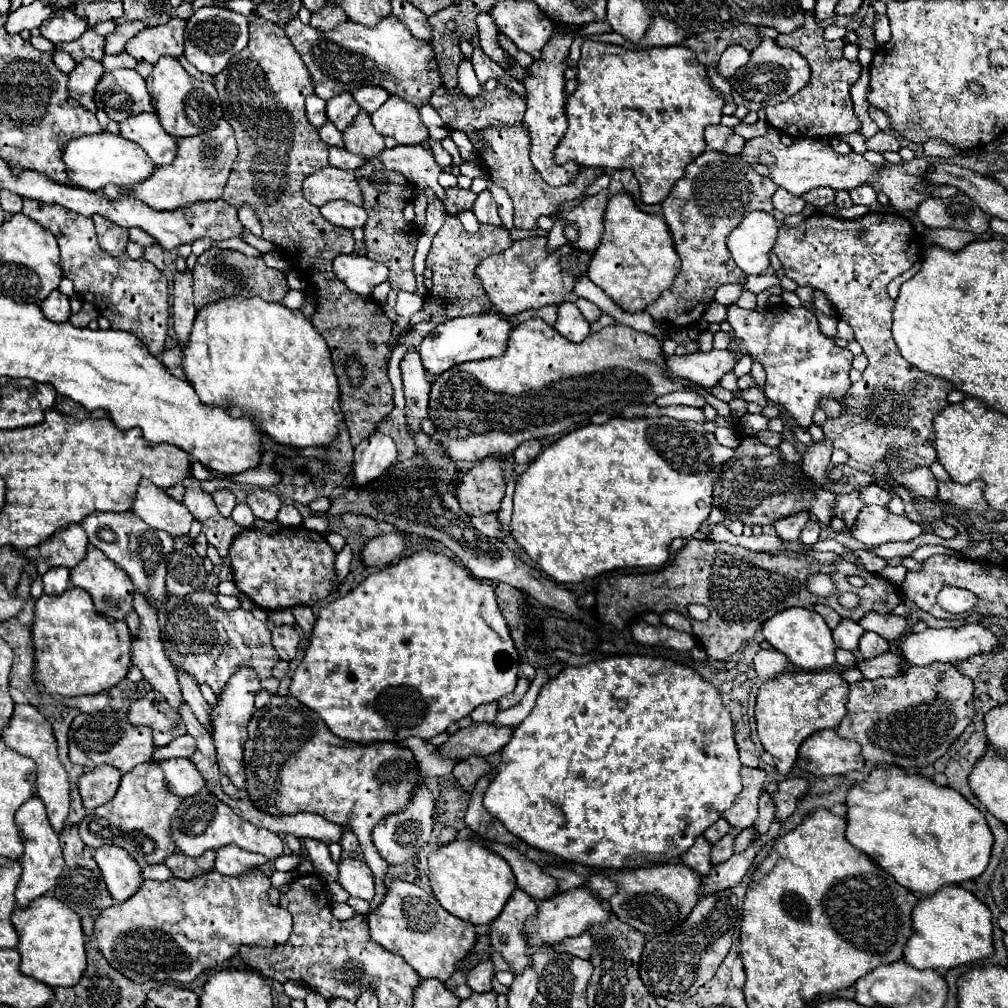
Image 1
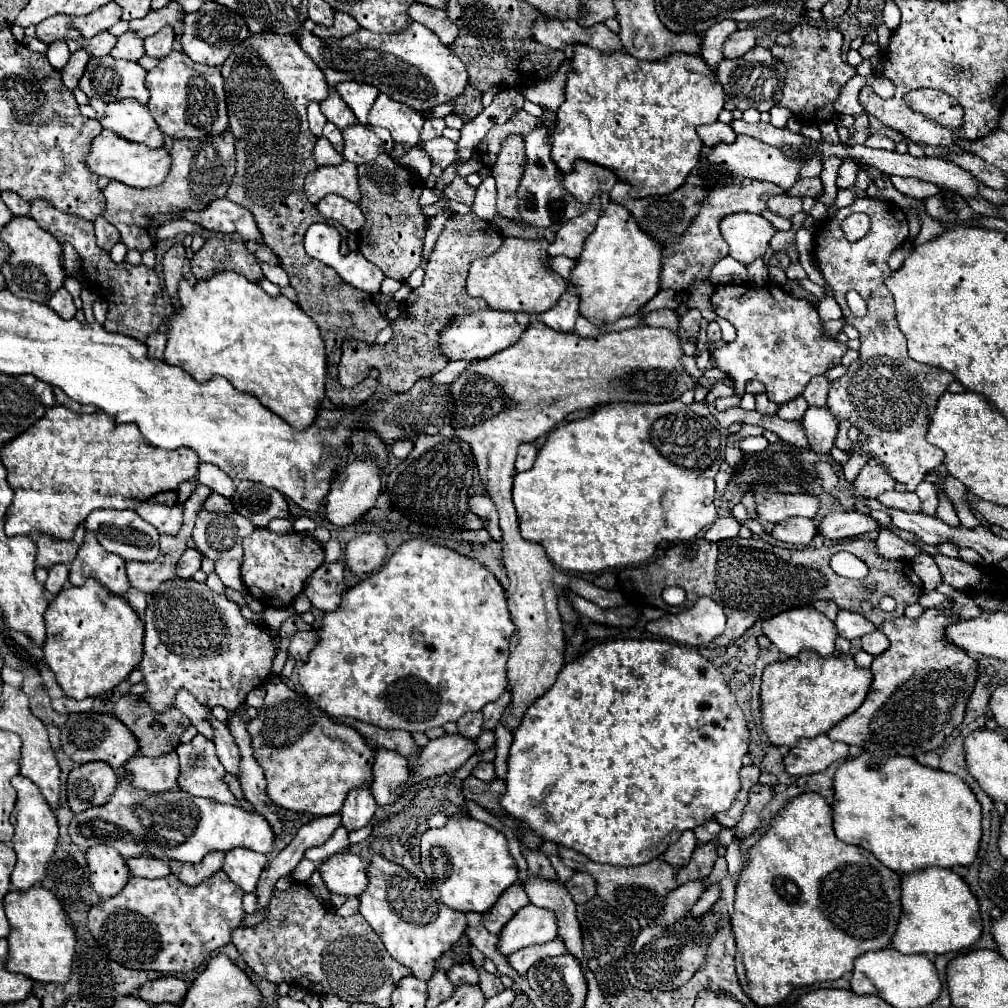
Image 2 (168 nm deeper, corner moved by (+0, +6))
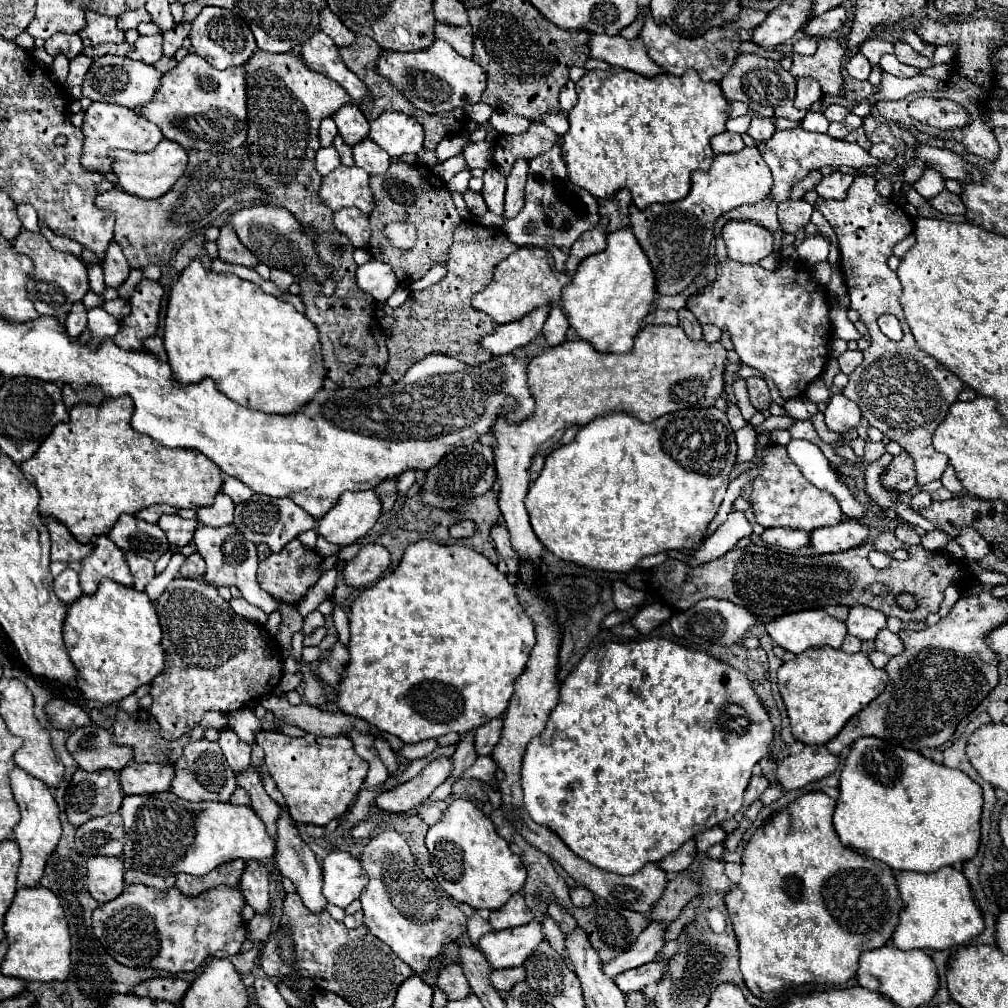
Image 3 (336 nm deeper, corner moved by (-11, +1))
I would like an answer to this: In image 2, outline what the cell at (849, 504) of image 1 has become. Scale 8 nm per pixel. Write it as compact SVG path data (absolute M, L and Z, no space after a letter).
M868 461L860 475L854 481L854 495L858 499L864 497L876 497L884 491L892 491L896 485L896 479L884 469L884 465L880 465L880 461Z

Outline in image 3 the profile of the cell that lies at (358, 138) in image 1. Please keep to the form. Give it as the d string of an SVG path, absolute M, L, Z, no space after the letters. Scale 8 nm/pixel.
M365 138L363 142L353 146L353 160L355 166L363 168L369 174L385 174L391 156L381 146L371 142L371 138Z

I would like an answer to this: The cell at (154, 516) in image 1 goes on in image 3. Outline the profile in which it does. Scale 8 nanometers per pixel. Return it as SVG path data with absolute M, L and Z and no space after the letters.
M163 514L157 524L165 532L169 542L175 542L177 546L187 546L197 530L197 520L185 520L181 516L169 516L169 514Z

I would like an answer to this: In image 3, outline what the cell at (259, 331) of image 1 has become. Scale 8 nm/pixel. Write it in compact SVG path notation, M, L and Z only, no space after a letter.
M193 260L171 288L171 300L165 316L165 350L169 366L179 382L191 384L213 378L231 400L245 408L267 414L295 414L323 388L325 366L319 342L319 330L305 314L297 312L289 302L265 294L257 284L241 280L235 274L205 272L199 260Z

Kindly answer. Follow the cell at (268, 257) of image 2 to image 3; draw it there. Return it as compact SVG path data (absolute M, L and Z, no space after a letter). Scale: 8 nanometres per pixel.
M271 270L271 280L273 280L273 282L277 284L277 288L283 290L283 292L287 292L289 286L295 282L293 274L289 274L287 270Z

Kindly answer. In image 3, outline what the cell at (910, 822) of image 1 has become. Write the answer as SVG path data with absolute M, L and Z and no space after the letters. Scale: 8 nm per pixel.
M859 738L841 770L841 796L833 826L843 846L885 862L893 870L935 872L943 866L963 864L977 856L981 842L983 790L965 772L927 760L919 752L895 748L879 738Z

